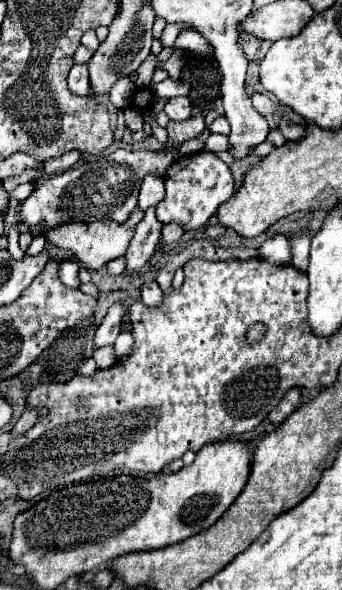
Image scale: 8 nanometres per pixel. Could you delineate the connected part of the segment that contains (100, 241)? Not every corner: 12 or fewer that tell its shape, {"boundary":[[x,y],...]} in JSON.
{"boundary":[[144,211],[126,223],[30,227],[88,269],[124,257]]}

